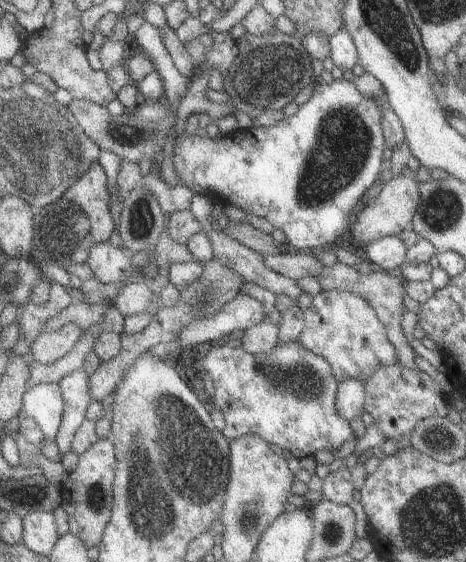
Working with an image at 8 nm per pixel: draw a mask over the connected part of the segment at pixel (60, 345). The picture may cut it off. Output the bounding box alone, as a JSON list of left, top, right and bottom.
[29,323,82,365]

